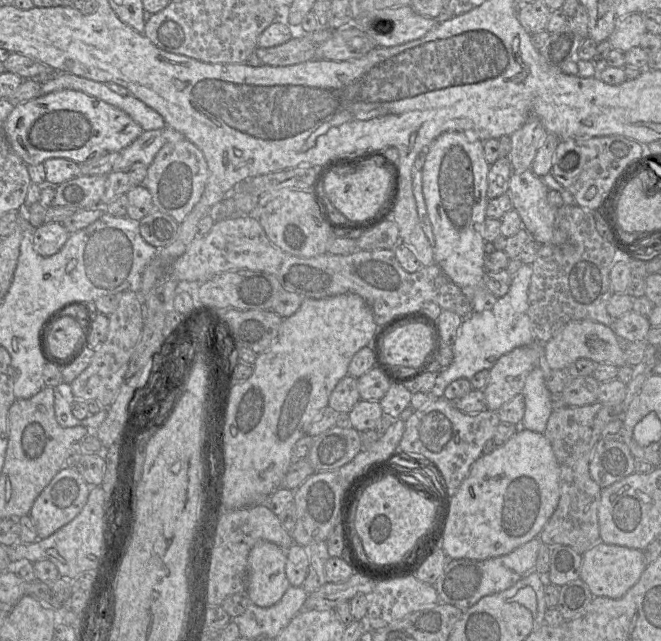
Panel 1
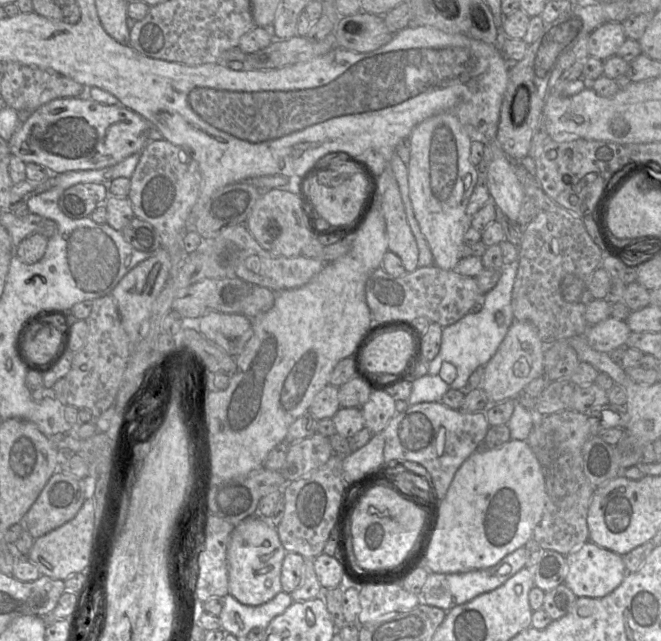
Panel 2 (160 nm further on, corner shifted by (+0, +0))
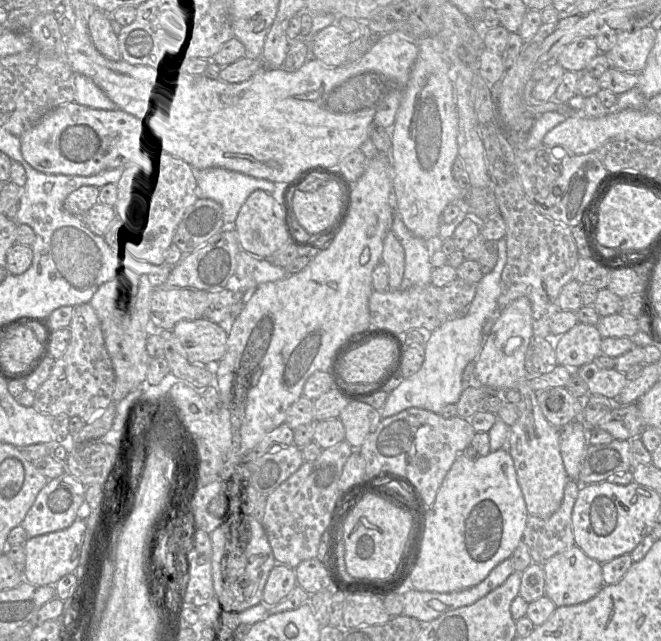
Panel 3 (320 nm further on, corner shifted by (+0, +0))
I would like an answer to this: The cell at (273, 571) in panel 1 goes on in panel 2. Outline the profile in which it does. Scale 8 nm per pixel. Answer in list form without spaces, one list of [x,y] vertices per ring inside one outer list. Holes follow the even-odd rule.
[[[259,516],[241,521],[230,536],[227,550],[229,594],[248,606],[259,606],[273,599],[282,591],[281,569],[286,554],[277,527]]]

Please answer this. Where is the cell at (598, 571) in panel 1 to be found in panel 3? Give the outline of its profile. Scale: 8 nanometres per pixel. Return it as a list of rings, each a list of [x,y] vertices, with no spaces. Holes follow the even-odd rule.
[[[578,546],[560,552],[544,564],[545,596],[550,598],[556,607],[576,605],[595,597],[604,586],[602,564],[587,556]]]

